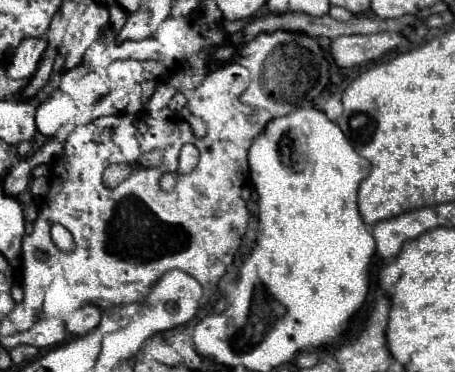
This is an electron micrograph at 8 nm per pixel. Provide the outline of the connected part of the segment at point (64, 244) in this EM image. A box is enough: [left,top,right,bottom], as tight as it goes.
[52,224,72,250]

